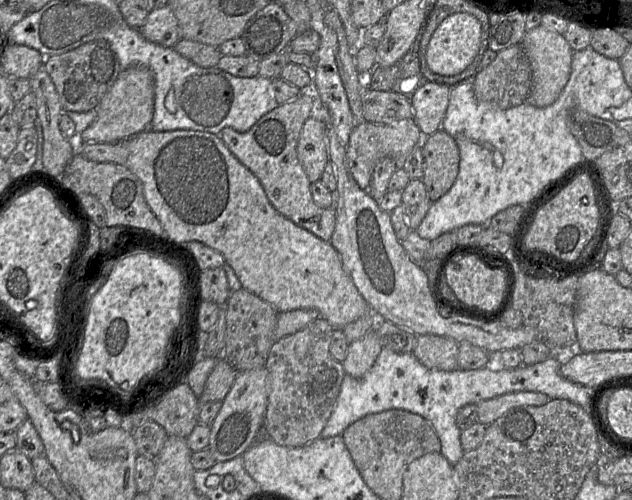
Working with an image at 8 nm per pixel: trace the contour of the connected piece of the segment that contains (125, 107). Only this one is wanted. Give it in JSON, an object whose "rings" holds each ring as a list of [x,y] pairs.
{"rings":[[[132,66],[122,70],[96,107],[96,119],[77,136],[77,145],[118,142],[148,130],[154,114],[154,96],[154,75],[147,66]]]}

